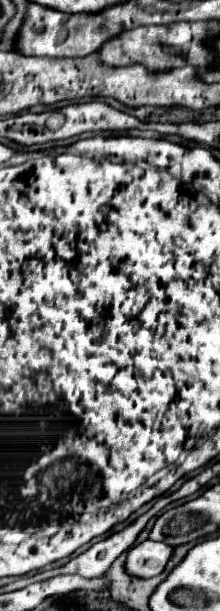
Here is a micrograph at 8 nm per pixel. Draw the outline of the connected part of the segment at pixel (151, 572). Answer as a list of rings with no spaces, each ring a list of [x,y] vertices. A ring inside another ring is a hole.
[[[148,539],[128,551],[126,571],[136,577],[156,577],[164,571],[172,555],[174,555],[174,547]]]

